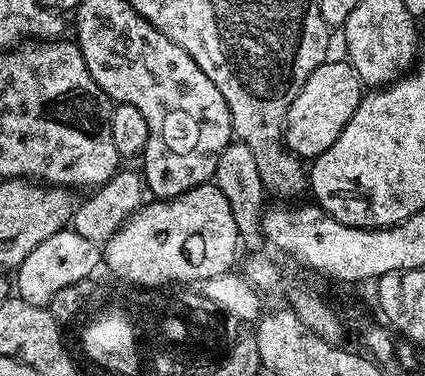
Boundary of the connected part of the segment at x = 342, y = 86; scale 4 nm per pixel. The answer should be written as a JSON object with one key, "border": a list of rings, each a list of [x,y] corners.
{"border":[[[327,59],[320,67],[316,67],[316,71],[308,75],[304,87],[300,87],[300,95],[292,99],[292,107],[288,107],[284,140],[287,149],[299,159],[313,159],[328,151],[362,102],[362,80],[356,75],[349,60],[341,60]]]}

